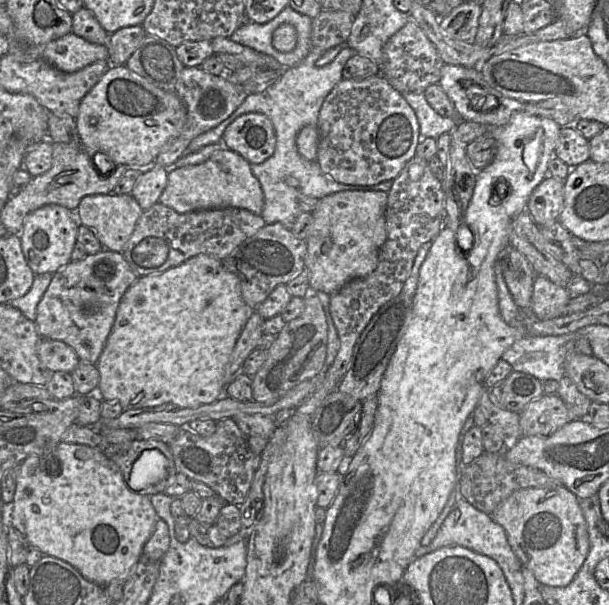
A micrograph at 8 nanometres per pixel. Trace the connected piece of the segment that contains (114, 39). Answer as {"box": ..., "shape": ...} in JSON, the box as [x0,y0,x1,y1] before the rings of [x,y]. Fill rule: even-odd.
{"box":[107,25,146,65],"shape":[[[142,25],[127,26],[109,34],[107,43],[111,65],[125,65],[146,36]]]}

